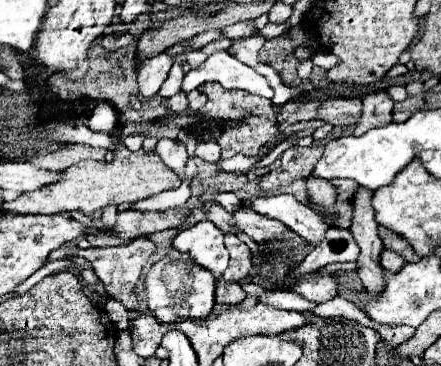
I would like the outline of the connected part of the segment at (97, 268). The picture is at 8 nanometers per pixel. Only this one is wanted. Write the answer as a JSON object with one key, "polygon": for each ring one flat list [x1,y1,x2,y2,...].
{"polygon":[[142,236,142,238,136,238,136,240,132,240,132,242,120,246,86,248,86,250,80,250,80,254,78,254,78,250,72,248,72,246,70,246,68,250,58,248,58,250,54,250,54,252,48,256,48,260,50,260,50,262,52,262,52,260,62,260,62,258,66,258,66,256,82,256,82,258,86,258,86,260,93,265,93,270,100,279,100,282,104,284,106,294,108,294,110,298,122,302,124,308,126,308,126,312,128,312,128,318,130,318,130,320,136,320,142,312,138,310,138,300,136,300,136,294,134,294,134,288,136,288,136,282,138,282,138,278,140,278,140,272,142,272,144,264,146,264,148,258,154,254,154,250,156,250,154,242,152,242,150,238,146,238,146,236]]}

